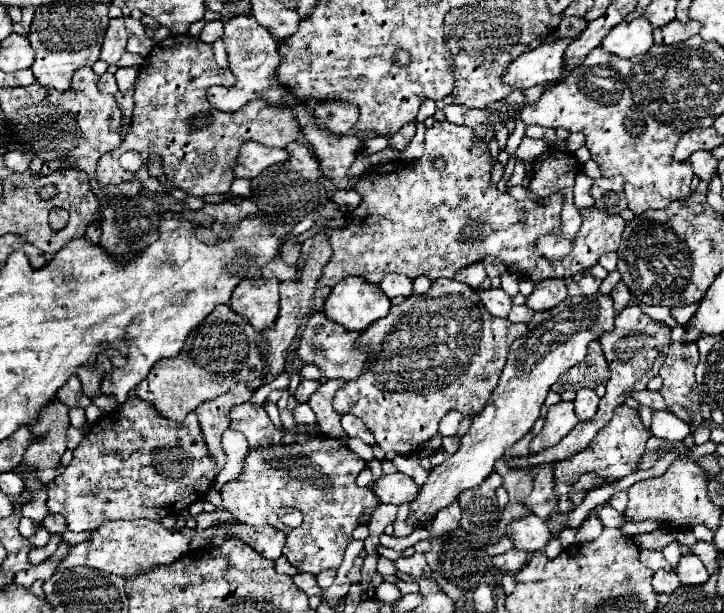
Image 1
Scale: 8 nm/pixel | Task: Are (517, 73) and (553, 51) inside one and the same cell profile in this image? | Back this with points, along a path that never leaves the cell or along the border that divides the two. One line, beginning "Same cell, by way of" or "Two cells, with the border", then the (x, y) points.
Same cell, by way of (540, 58)

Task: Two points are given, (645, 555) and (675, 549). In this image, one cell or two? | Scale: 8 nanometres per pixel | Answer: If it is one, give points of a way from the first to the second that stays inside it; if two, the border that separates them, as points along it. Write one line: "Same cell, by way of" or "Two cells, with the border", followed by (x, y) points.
Two cells, with the border (663, 551), (663, 555), (666, 557), (666, 560), (673, 566), (673, 569)

